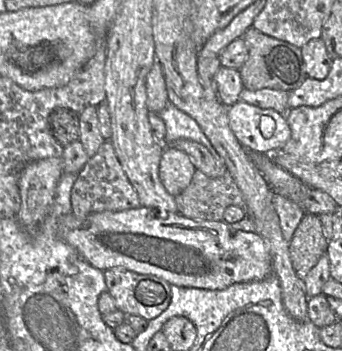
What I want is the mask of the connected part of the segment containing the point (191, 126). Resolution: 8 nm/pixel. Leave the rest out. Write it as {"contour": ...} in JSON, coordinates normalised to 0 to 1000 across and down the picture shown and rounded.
{"contour":[[[491,293],[462,330],[482,350],[485,385],[477,405],[485,416],[523,396],[553,396],[596,413],[626,450],[646,459],[640,439],[579,350],[547,322]]]}

